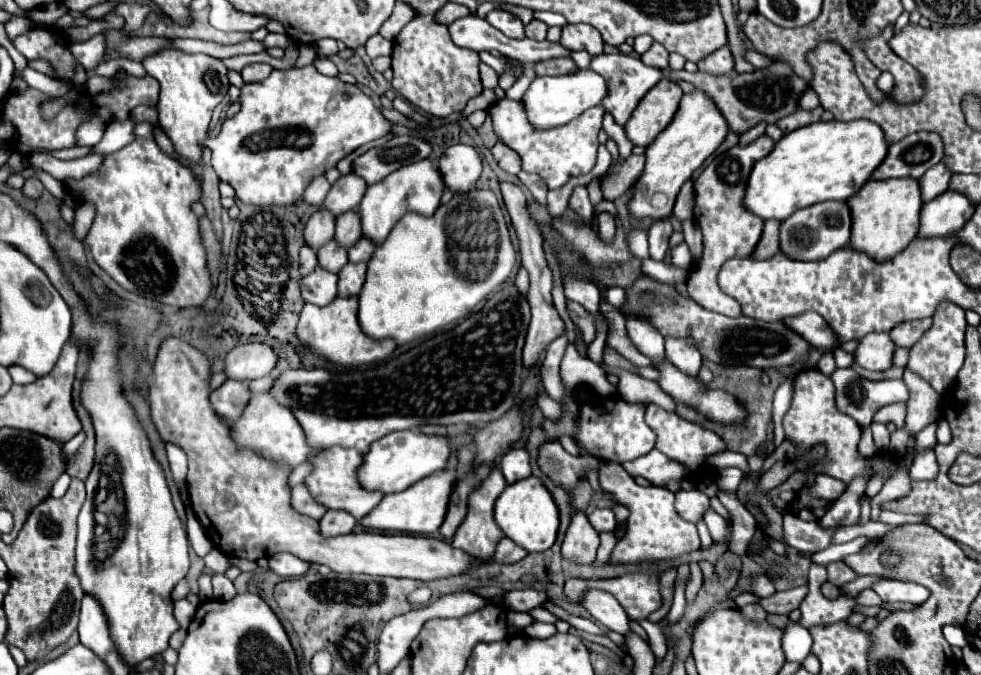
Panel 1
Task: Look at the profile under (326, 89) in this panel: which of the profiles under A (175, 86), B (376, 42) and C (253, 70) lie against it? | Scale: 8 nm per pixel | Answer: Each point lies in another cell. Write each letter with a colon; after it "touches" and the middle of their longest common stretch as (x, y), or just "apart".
A: touches (204, 140)
B: apart
C: touches (260, 80)

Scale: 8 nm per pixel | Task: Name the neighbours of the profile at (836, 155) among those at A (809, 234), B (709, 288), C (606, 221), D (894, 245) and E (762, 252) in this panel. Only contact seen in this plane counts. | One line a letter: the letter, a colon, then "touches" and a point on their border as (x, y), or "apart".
A: touches (813, 204)
B: touches (746, 185)
C: apart
D: touches (857, 190)
E: touches (772, 219)

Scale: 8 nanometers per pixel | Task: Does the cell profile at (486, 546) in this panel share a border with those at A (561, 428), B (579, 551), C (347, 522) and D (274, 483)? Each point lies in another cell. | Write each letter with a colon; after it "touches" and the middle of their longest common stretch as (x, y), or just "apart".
A: apart
B: apart
C: apart
D: touches (465, 551)

